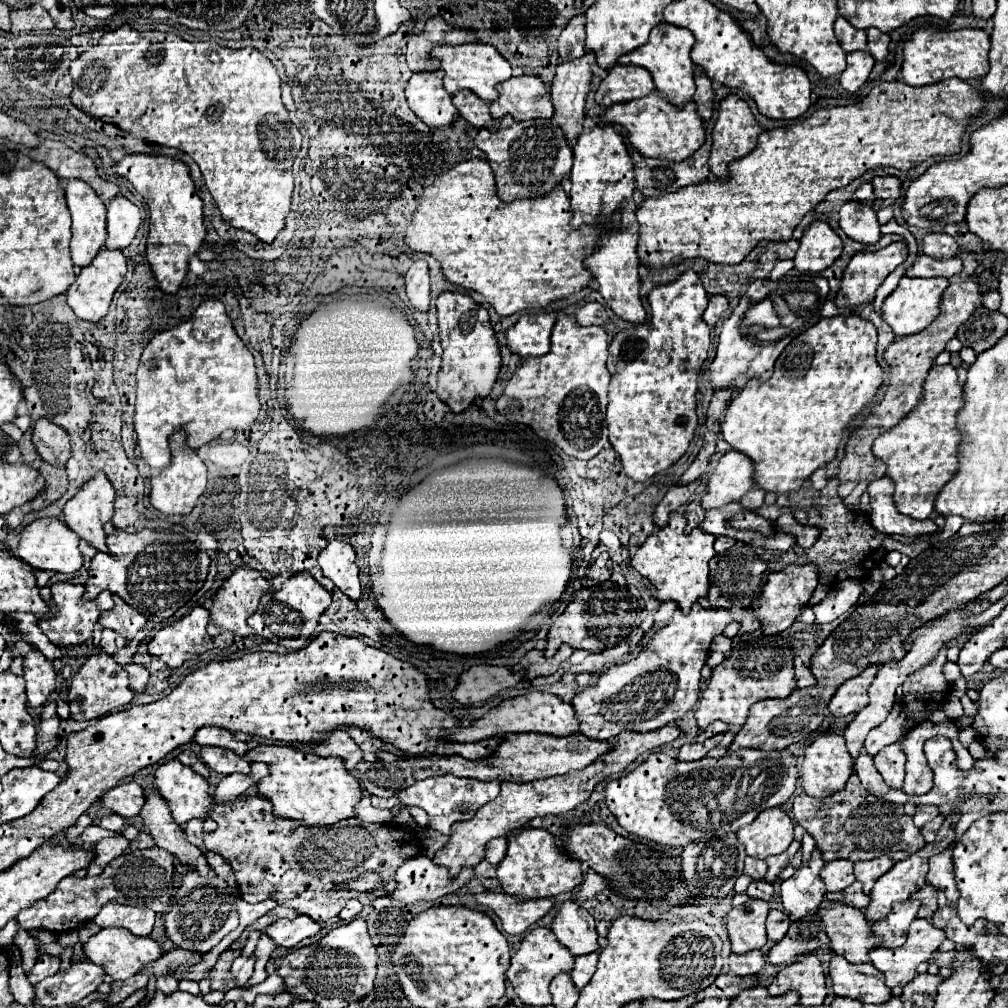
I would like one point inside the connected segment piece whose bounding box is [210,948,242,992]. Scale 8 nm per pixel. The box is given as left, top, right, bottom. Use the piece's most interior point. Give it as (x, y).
(222, 980)

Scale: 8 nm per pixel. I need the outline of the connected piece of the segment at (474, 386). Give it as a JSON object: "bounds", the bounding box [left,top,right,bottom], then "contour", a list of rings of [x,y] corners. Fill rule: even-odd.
{"bounds":[436,292,500,412],"contour":[[[444,292],[436,300],[438,330],[442,340],[442,366],[438,372],[438,398],[450,406],[452,412],[464,412],[476,398],[486,398],[500,372],[500,350],[486,308],[476,304],[470,296],[458,292]]]}

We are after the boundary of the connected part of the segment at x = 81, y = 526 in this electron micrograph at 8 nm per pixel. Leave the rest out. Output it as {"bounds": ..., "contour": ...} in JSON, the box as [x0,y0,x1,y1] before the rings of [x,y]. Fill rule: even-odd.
{"bounds":[64,472,114,552],"contour":[[[100,472],[88,480],[82,490],[68,500],[64,508],[64,522],[92,548],[108,552],[104,524],[114,516],[114,488]]]}

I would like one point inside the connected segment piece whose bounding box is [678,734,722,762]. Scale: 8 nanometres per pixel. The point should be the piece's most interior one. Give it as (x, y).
(694, 751)

